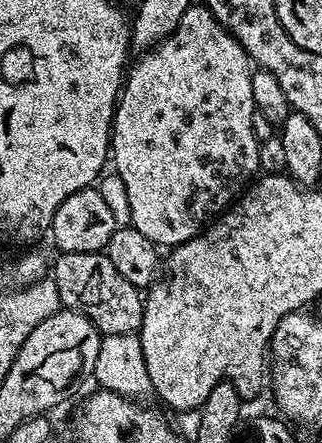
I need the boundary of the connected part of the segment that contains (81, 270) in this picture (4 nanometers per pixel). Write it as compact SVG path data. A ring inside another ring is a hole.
M106 252L62 253L53 261L53 280L57 287L60 306L64 310L87 316L103 337L109 335L138 334L143 318L144 294L140 286L129 283L117 267L107 258Z

